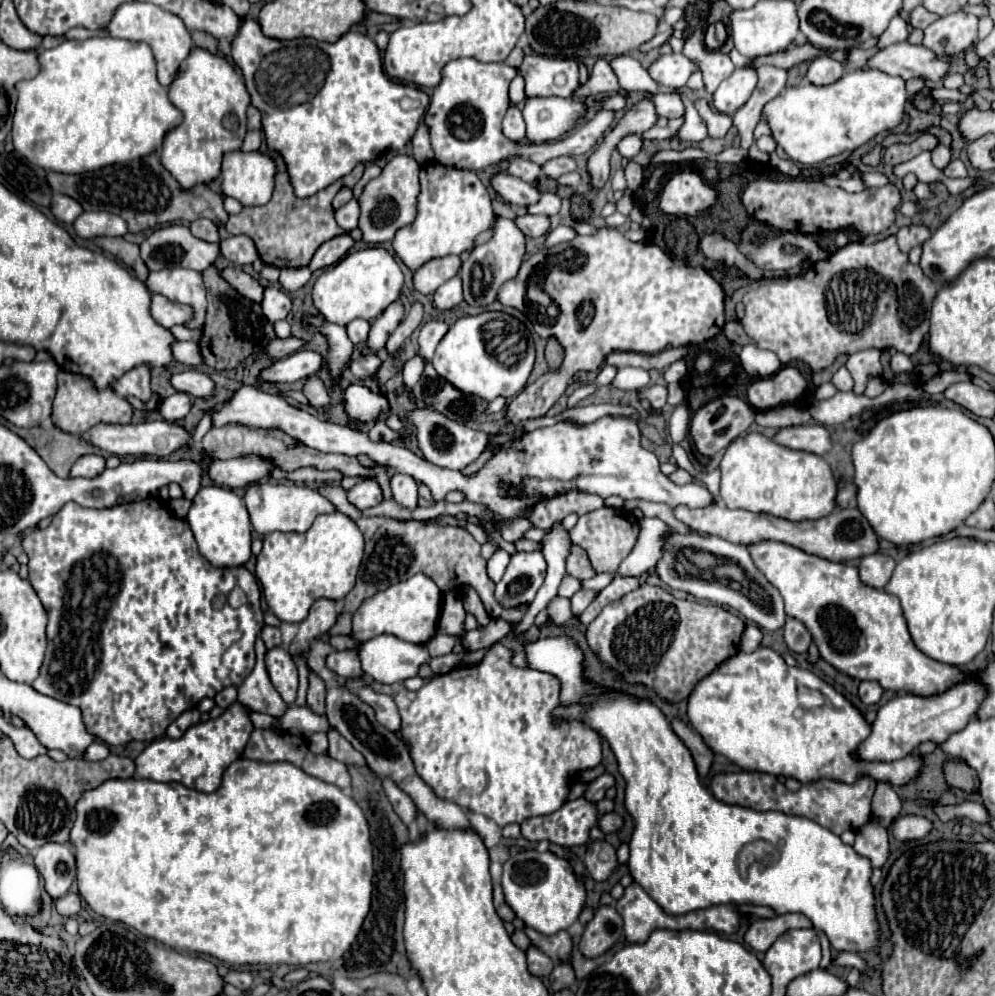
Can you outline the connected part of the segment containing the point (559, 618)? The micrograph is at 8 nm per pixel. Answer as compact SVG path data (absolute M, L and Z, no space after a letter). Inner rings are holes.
M557 596L543 612L539 612L537 620L535 620L535 626L541 626L547 618L553 618L553 622L557 622L559 626L569 622L573 618L573 612L571 612L571 602L569 598L561 598Z

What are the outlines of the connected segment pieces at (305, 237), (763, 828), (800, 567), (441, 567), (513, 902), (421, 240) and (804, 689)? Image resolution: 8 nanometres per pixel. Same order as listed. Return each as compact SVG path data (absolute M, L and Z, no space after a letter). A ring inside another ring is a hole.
M359 164L345 178L339 178L331 186L323 188L319 194L313 194L309 198L297 198L293 194L293 186L289 182L287 170L279 170L275 176L273 198L265 206L247 206L239 214L229 216L225 228L229 234L249 236L255 242L259 256L265 264L271 264L277 268L307 266L315 250L323 242L345 234L345 230L341 230L341 226L337 226L335 222L335 210L331 206L331 200L341 190L343 184L353 184L353 178L361 178L361 174L363 174L363 164Z
M543 638L539 642L525 646L529 666L551 672L561 680L561 708L555 714L583 720L589 728L603 734L611 750L617 756L619 772L627 782L625 806L635 820L635 830L629 842L629 870L635 882L639 882L645 892L669 914L685 914L691 910L707 908L713 904L761 904L771 906L777 914L801 912L805 914L815 930L827 934L831 946L839 952L871 952L879 948L881 942L881 924L875 910L875 888L871 884L871 860L857 854L853 846L843 844L839 836L831 830L819 826L817 822L801 816L785 816L781 812L757 812L737 804L725 804L701 784L701 778L695 770L695 762L685 748L685 744L671 730L671 724L663 712L647 700L635 700L617 692L601 692L597 686L583 680L581 660L583 654L571 638ZM765 840L771 842L779 858L774 865L761 867L753 864L749 868L747 879L741 878L737 858L743 846Z
M783 542L747 546L755 566L781 592L785 612L805 624L821 658L855 680L877 680L881 688L929 696L963 680L955 666L925 656L911 640L897 596L861 582L859 570L845 562L811 556Z
M361 516L357 520L357 526L365 536L365 556L357 574L357 584L343 598L337 622L329 630L329 634L349 636L353 614L359 610L365 598L371 598L373 594L387 590L389 586L403 582L405 578L411 578L417 572L429 576L443 594L461 592L465 586L475 588L491 618L503 616L505 620L511 620L515 624L523 618L527 606L519 606L517 610L505 610L495 602L493 596L495 584L489 580L485 572L485 558L481 556L481 544L465 528L445 526L439 522L417 522L417 520L401 522L401 520L381 518L381 516Z
M525 850L511 854L511 858L503 864L501 884L505 900L513 908L515 916L537 932L549 936L567 930L579 918L587 900L585 886L583 882L579 882L569 862L555 856L553 852Z
M441 164L421 168L419 214L413 224L403 226L393 238L393 250L409 270L419 270L433 258L461 254L475 248L475 238L495 220L491 198L475 172Z
M757 648L751 654L739 652L723 662L717 670L705 676L689 696L687 708L689 722L697 730L703 742L729 762L743 770L767 772L773 776L789 776L799 782L811 782L819 778L837 778L837 782L857 782L861 774L869 774L875 782L889 782L891 786L903 786L915 780L921 772L923 760L919 754L909 754L897 762L857 762L853 750L869 736L869 722L865 716L833 686L823 682L809 670L791 668L771 648Z

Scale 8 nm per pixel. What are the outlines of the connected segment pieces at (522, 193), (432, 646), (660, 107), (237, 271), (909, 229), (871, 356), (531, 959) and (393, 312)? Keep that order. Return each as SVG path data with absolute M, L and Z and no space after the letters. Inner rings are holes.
M497 172L491 178L491 186L507 204L515 204L515 206L529 206L537 202L541 196L533 184L527 184L521 178L515 178L507 172Z
M435 634L435 636L427 642L427 650L429 650L429 654L435 658L435 656L441 656L441 654L453 652L453 648L455 648L457 644L461 644L461 636Z
M655 92L655 94L649 96L649 100L653 102L659 116L677 118L677 116L681 116L685 112L685 106L683 106L677 92Z
M227 266L223 270L223 278L245 298L253 300L253 302L261 302L263 300L263 286L259 284L259 280L255 280L251 274L247 274L243 268L239 266Z
M923 224L903 226L903 228L897 232L897 242L899 242L901 252L909 252L913 246L923 244L929 236L931 236L931 232L929 232L929 228L923 226Z
M869 348L869 350L855 352L855 354L849 356L845 366L847 366L847 370L851 372L851 376L855 380L855 386L853 386L855 394L863 394L865 392L867 380L871 376L881 376L879 356L881 356L881 350L877 350L877 348Z
M529 946L529 950L527 950L527 966L529 966L529 972L533 976L545 978L545 976L549 976L549 972L553 968L553 960L545 952L537 950L535 946Z
M397 300L371 324L371 332L369 332L369 338L367 338L367 348L373 350L373 352L383 350L387 338L399 326L401 318L403 318L403 304Z

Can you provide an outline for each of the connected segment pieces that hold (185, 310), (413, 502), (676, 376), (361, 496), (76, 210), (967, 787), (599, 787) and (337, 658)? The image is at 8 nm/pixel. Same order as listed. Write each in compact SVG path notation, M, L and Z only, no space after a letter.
M159 294L151 296L151 314L165 328L171 328L177 324L187 324L189 320L193 320L191 306L177 304L177 302L173 302L165 296L159 296Z
M393 474L391 490L393 490L393 500L397 500L401 506L407 506L407 508L417 506L417 482L413 476Z
M679 360L679 362L673 362L667 370L665 370L665 382L679 382L683 376L687 374L687 366L685 366L685 362L683 360Z
M363 480L361 484L355 484L351 490L347 490L347 500L359 510L367 510L371 506L377 506L383 500L383 494L377 482Z
M53 194L51 212L55 214L57 220L61 220L65 224L73 224L81 216L83 208L75 198L69 198L67 194Z
M951 760L945 762L945 780L951 788L961 788L965 792L977 792L979 790L979 778L973 768L969 768L963 760Z
M603 774L603 776L599 776L597 780L593 780L593 782L587 786L583 798L589 800L591 804L597 804L597 802L605 796L605 790L607 790L609 786L613 786L613 784L615 784L615 778L613 778L611 774Z
M333 652L327 658L327 668L333 672L347 676L347 678L359 678L363 674L359 658L355 652Z

